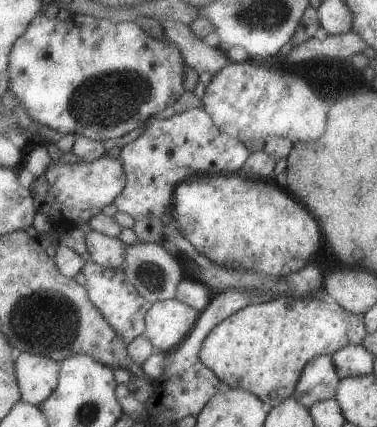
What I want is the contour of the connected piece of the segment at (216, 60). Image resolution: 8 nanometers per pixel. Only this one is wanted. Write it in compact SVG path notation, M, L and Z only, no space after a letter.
M167 20L161 23L166 29L168 39L175 43L184 58L184 63L191 66L197 73L215 73L229 62L229 57L219 47L209 46L203 38L196 36L188 25Z

